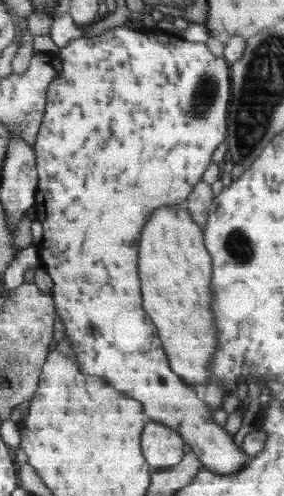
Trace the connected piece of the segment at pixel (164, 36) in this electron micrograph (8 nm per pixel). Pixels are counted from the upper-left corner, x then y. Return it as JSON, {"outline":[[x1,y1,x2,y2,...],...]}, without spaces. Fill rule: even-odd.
{"outline":[[167,25,157,28,143,28,140,31,117,26,107,29,99,36,76,38,70,41,66,48,60,49,57,54,61,63,64,62,62,74,51,83,47,96,47,112,43,121,43,128,39,132,39,140,35,144,37,166,39,170,39,190,36,193,36,216,44,227,44,238,37,244,40,263,50,273,54,281,54,292,51,295,55,299,55,309,61,322,65,325,65,335,72,348,79,355,80,370,84,374,101,377,105,382,116,386,116,390,124,392,130,398,135,398,144,404,144,411,148,419,163,423,179,432,187,445,187,449,194,451,203,462,207,471,216,474,236,474,244,466,251,456,234,444,234,436,231,436,212,420,212,410,204,399,200,400,196,390,184,382,184,379,172,370,171,362,164,350,163,342,159,337,156,323,148,316,148,311,142,308,143,294,140,290,140,276,138,276,138,244,143,233,143,226,151,220,152,211,160,207,181,207,186,198,192,194,195,186,202,182,204,172,212,164,216,149,228,138,228,104,230,102,230,64,228,60,218,58,210,52,210,48,202,42,189,42,175,34]]}

